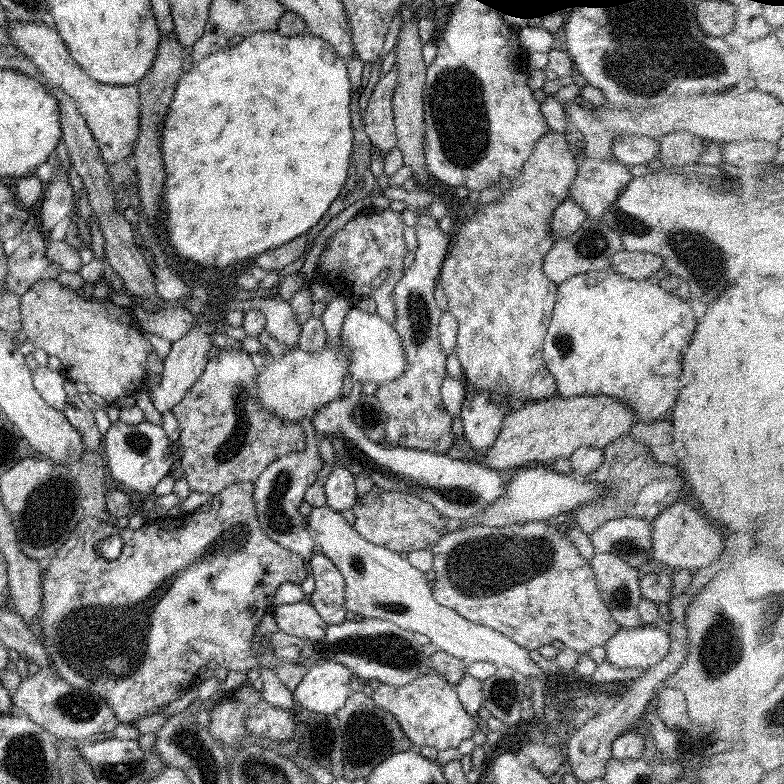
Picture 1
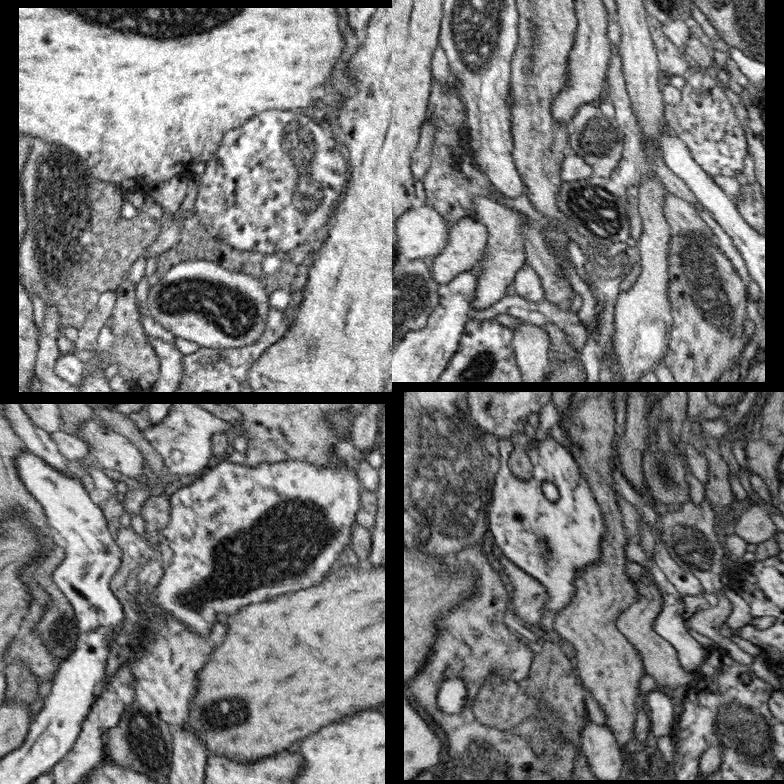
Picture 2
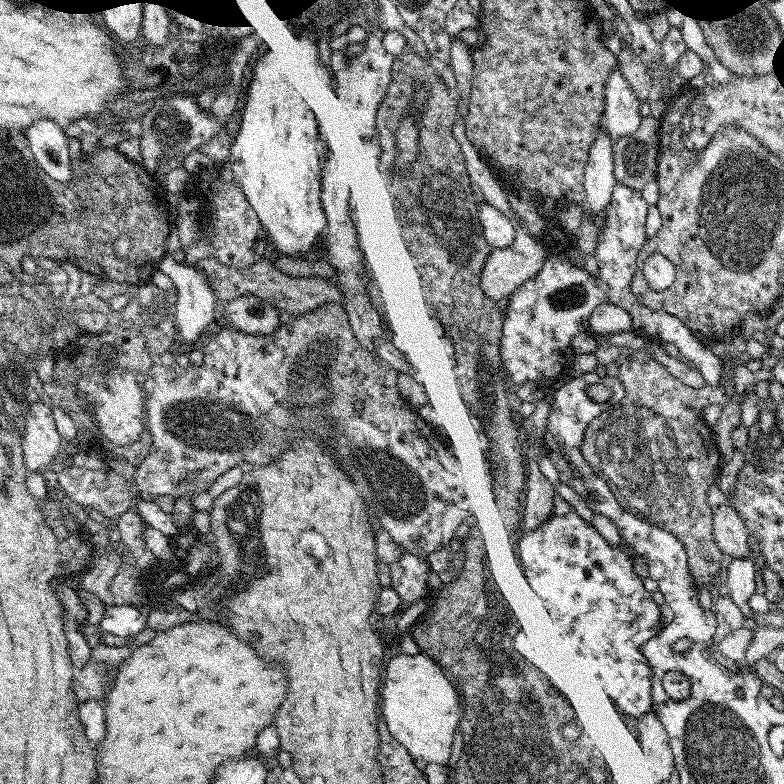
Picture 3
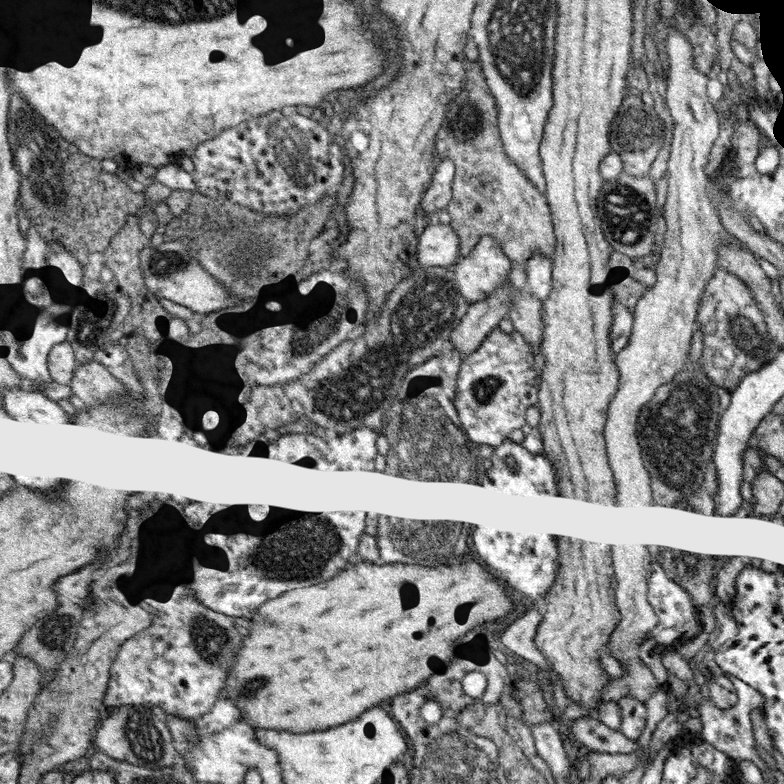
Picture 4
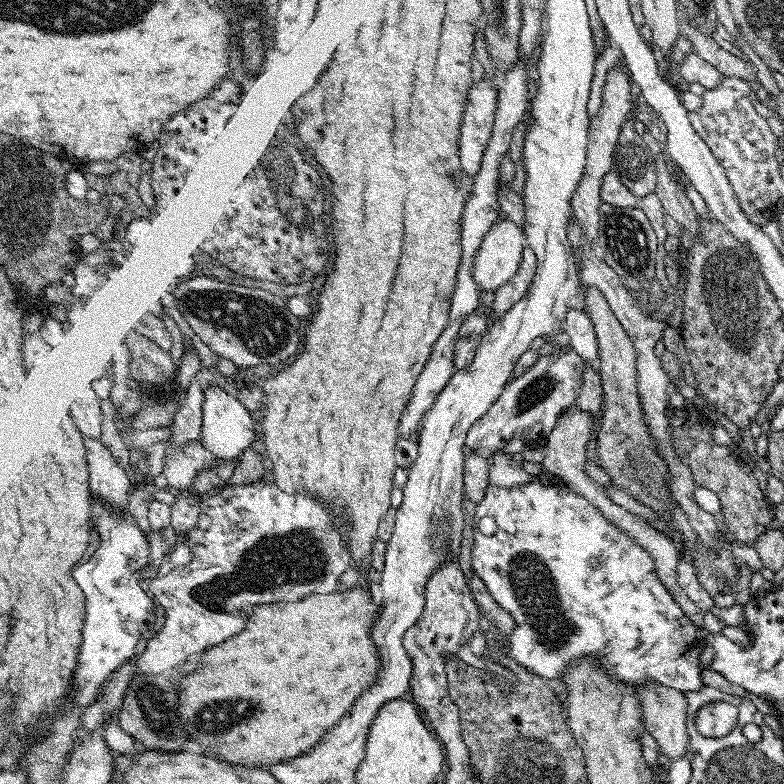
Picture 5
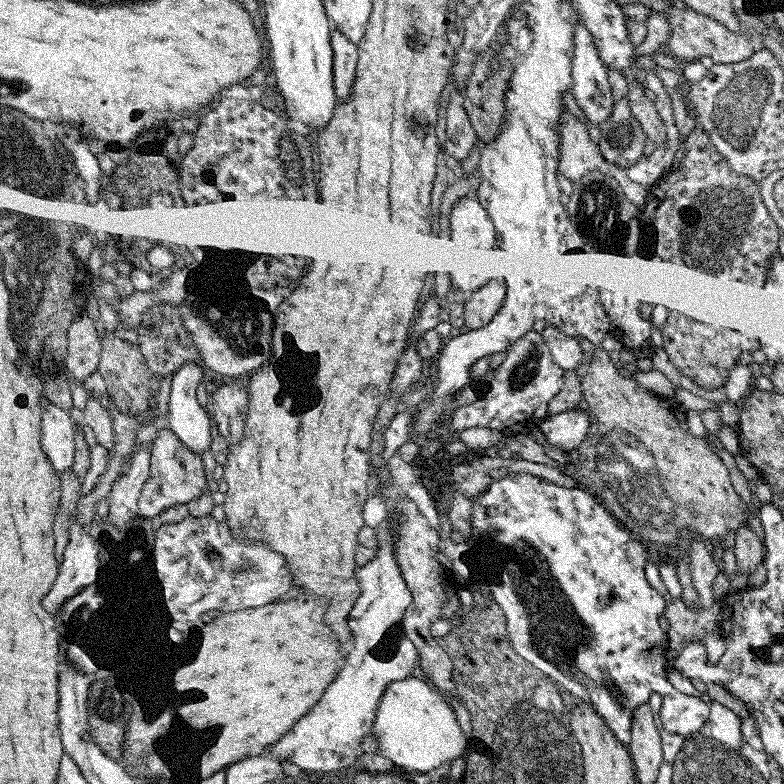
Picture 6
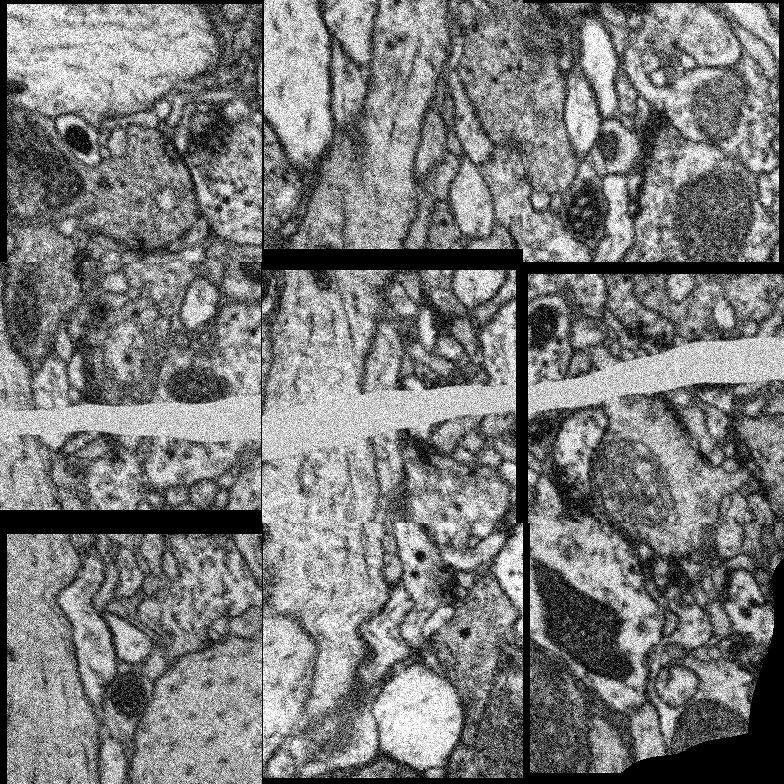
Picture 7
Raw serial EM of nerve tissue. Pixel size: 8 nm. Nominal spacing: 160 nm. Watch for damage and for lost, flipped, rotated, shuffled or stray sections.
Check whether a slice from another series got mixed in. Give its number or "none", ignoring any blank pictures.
1

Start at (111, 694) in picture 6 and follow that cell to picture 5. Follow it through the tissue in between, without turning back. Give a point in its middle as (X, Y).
(150, 716)

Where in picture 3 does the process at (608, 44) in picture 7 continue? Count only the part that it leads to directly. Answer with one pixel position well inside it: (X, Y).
(621, 112)

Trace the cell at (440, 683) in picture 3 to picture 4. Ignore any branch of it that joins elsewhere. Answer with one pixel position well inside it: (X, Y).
(327, 769)

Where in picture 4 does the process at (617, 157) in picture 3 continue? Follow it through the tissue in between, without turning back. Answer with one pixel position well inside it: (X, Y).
(637, 132)

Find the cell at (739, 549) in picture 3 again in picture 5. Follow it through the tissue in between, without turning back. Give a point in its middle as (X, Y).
(772, 548)

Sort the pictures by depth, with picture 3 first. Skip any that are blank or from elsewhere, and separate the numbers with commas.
3, 7, 6, 5, 2, 4

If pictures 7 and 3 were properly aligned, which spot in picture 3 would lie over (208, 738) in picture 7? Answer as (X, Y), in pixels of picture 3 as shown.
(192, 707)

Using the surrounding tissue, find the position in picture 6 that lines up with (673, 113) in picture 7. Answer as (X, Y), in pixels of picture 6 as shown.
(690, 112)

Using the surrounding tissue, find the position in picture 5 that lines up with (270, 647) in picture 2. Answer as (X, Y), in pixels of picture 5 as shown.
(305, 640)

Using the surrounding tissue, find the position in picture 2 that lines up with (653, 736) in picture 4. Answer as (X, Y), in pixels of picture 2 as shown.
(677, 696)

